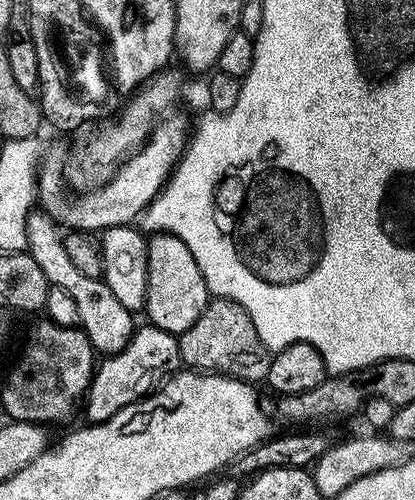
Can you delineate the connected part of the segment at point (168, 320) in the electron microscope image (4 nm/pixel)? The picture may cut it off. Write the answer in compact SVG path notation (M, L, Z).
M156 233L148 239L148 276L146 277L146 301L143 314L148 315L147 322L158 329L166 329L166 333L179 337L202 317L210 302L210 292L206 285L206 277L202 269L198 269L198 261L194 261L194 253L186 249L186 245L177 235Z

